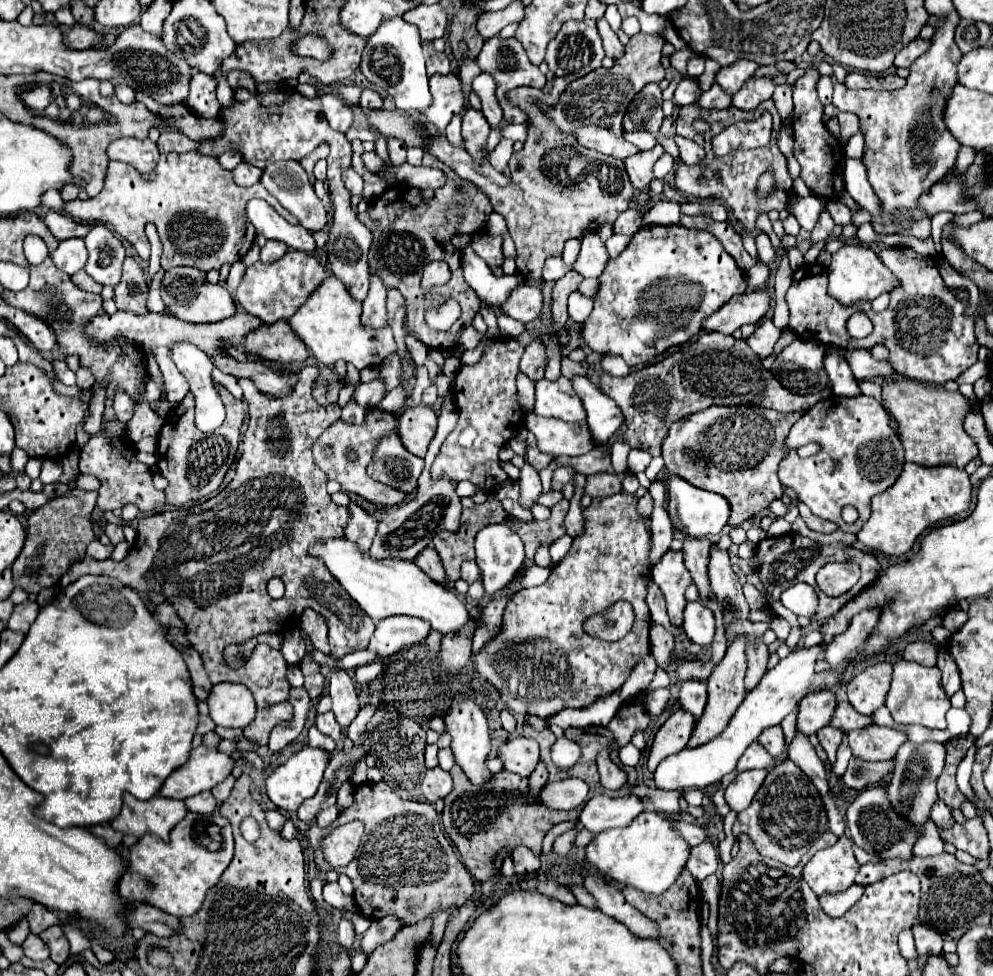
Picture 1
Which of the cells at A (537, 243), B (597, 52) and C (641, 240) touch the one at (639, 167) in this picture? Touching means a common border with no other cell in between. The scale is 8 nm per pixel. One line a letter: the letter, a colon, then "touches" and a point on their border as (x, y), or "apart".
A: touches (629, 177)
B: apart
C: apart

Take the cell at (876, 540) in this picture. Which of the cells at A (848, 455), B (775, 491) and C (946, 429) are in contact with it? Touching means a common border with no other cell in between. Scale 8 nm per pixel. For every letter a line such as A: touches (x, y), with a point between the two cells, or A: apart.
A: touches (876, 495)
B: apart
C: touches (936, 465)

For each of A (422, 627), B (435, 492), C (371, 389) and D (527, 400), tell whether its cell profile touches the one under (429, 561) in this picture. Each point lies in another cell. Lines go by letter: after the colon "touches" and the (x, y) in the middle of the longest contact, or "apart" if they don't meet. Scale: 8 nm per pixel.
A: apart
B: touches (420, 551)
C: apart
D: apart

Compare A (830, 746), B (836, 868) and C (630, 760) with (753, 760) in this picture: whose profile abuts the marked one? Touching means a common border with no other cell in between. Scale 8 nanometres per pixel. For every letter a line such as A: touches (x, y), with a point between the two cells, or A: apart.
A: apart
B: apart
C: apart

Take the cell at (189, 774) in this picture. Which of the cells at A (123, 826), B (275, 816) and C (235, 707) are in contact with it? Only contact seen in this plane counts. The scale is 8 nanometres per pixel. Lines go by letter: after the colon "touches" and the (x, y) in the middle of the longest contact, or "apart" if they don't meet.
A: touches (171, 797)
B: apart
C: apart

